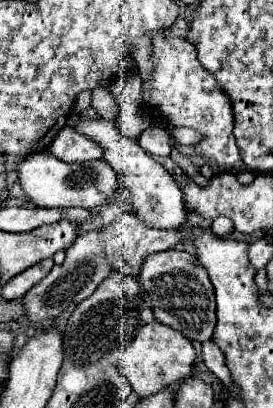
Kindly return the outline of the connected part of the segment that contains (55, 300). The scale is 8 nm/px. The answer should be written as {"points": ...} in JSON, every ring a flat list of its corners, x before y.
{"points":[[122,213,108,227,82,233,72,243,72,245,80,245,80,249,76,247,66,249,64,265,54,265,50,275,46,275,34,289,30,289,22,297,26,307,26,317,30,321,56,319,62,311,76,307,80,301,84,301,98,289,98,285,110,275,112,261,114,261,114,271,120,271,126,275,140,275,142,261,150,253,168,251,184,239,188,239,188,233,182,229,170,229,170,231,152,229,152,227,146,227,146,223,136,213]]}

